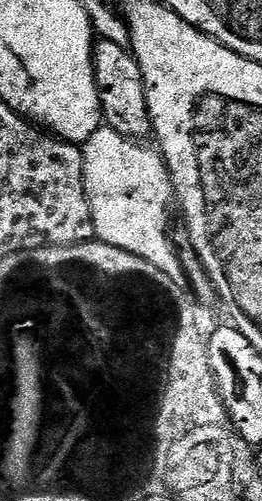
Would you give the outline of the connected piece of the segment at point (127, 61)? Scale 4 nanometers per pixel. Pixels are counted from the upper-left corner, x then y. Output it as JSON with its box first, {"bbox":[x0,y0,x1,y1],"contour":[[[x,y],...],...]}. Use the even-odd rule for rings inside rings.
{"bbox":[93,40,152,140],"contour":[[[102,40],[94,43],[93,53],[95,83],[99,93],[99,103],[103,109],[104,123],[136,140],[142,139],[144,137],[142,134],[150,135],[152,133],[151,117],[147,111],[141,68],[134,54],[130,49]]]}

